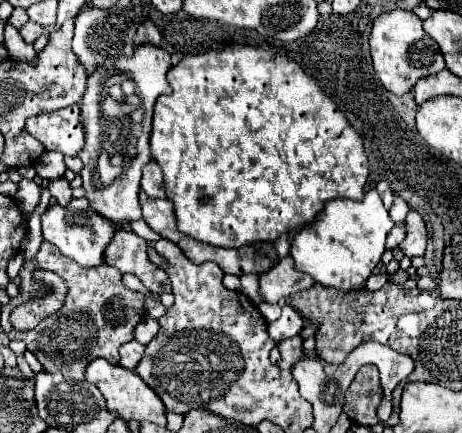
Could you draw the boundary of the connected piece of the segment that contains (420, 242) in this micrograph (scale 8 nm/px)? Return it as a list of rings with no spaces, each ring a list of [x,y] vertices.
[[[410,211],[406,217],[406,239],[404,243],[400,243],[400,249],[406,257],[416,257],[416,255],[424,255],[426,249],[426,225],[424,219],[418,211]]]

